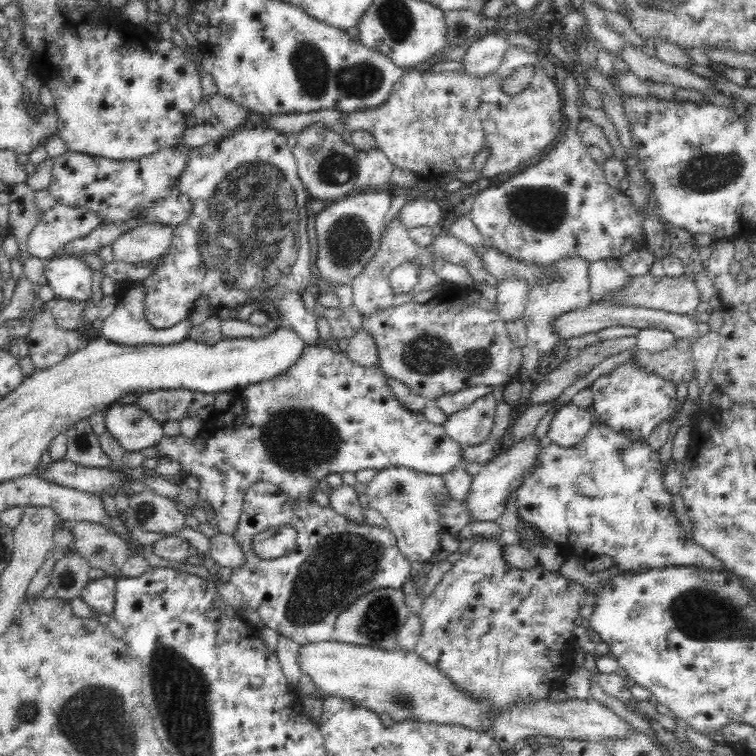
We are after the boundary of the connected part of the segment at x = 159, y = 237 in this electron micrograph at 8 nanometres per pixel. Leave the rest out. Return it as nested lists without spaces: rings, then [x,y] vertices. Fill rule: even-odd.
[[[150,223],[120,234],[108,244],[114,261],[128,264],[144,263],[159,258],[168,248],[175,227]]]

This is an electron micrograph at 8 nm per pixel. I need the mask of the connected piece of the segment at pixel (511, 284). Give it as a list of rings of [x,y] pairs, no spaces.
[[[502,279],[497,284],[496,305],[500,319],[507,323],[522,320],[526,313],[529,292],[526,281],[522,279]]]

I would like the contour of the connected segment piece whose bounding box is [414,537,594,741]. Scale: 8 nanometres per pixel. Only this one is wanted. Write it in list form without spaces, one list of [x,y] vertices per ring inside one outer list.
[[[478,538],[474,542],[474,546],[467,553],[464,553],[462,559],[454,564],[454,567],[446,573],[442,580],[437,584],[433,592],[423,600],[421,609],[419,610],[418,618],[421,621],[420,638],[415,646],[415,653],[420,659],[426,661],[432,667],[440,670],[440,673],[448,677],[448,681],[452,681],[452,685],[478,701],[488,701],[488,719],[490,722],[486,726],[476,728],[478,733],[484,733],[488,737],[497,741],[495,732],[491,729],[491,724],[499,717],[510,705],[528,704],[534,701],[543,701],[548,699],[550,691],[553,689],[560,689],[561,684],[567,674],[573,670],[573,654],[577,650],[572,637],[572,630],[575,629],[574,621],[580,614],[580,609],[583,606],[591,606],[594,602],[594,597],[589,595],[584,590],[582,585],[574,582],[572,579],[564,578],[560,573],[548,571],[538,565],[532,569],[516,569],[509,566],[502,557],[502,544],[507,539],[491,540],[487,538]]]

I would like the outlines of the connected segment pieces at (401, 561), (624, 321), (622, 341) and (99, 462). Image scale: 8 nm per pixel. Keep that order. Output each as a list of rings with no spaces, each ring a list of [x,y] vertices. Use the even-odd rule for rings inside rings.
[[[267,481],[254,482],[245,492],[243,510],[232,536],[245,560],[243,566],[232,570],[229,582],[242,592],[244,604],[258,612],[266,628],[275,630],[280,637],[300,646],[334,641],[336,620],[353,602],[376,589],[402,591],[404,584],[411,579],[412,563],[400,553],[395,535],[387,527],[356,523],[330,507],[320,507],[314,501],[296,501]],[[280,526],[292,526],[296,530],[294,552],[276,560],[258,558],[253,553],[253,536]]]
[[[594,301],[584,310],[571,311],[572,312],[568,312],[568,314],[564,314],[564,316],[560,316],[558,320],[553,322],[555,332],[557,332],[563,340],[582,336],[582,334],[595,333],[608,327],[634,327],[639,330],[643,328],[659,328],[660,330],[670,330],[670,332],[674,333],[676,339],[689,338],[692,341],[709,331],[708,323],[694,323],[689,315],[681,316],[680,314],[672,314],[656,309],[618,307],[616,305],[602,303],[602,301]]]
[[[636,336],[612,338],[590,345],[571,355],[537,384],[530,395],[528,406],[557,399],[569,386],[578,379],[584,378],[603,360],[624,351],[633,351],[636,343]]]
[[[82,419],[72,424],[64,432],[67,436],[67,458],[74,464],[92,468],[105,468],[112,461],[104,453],[88,419]]]

